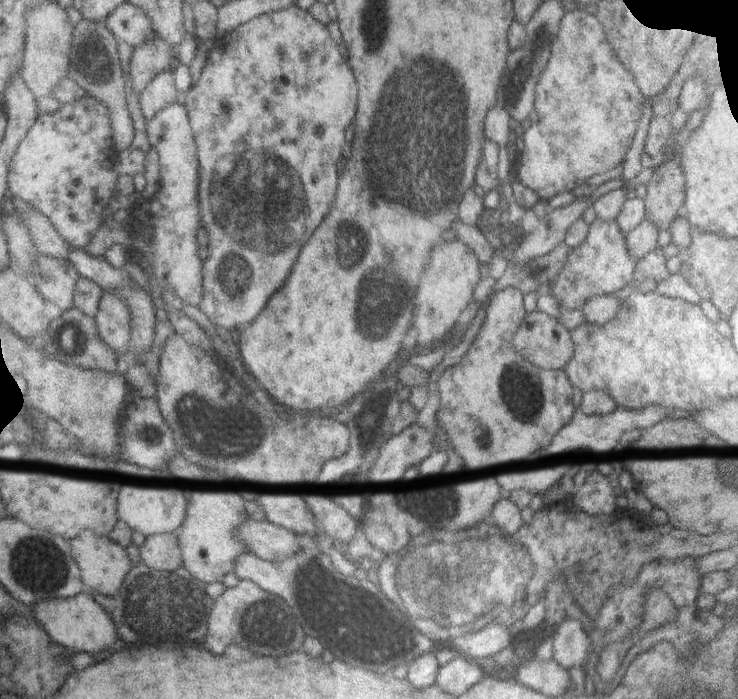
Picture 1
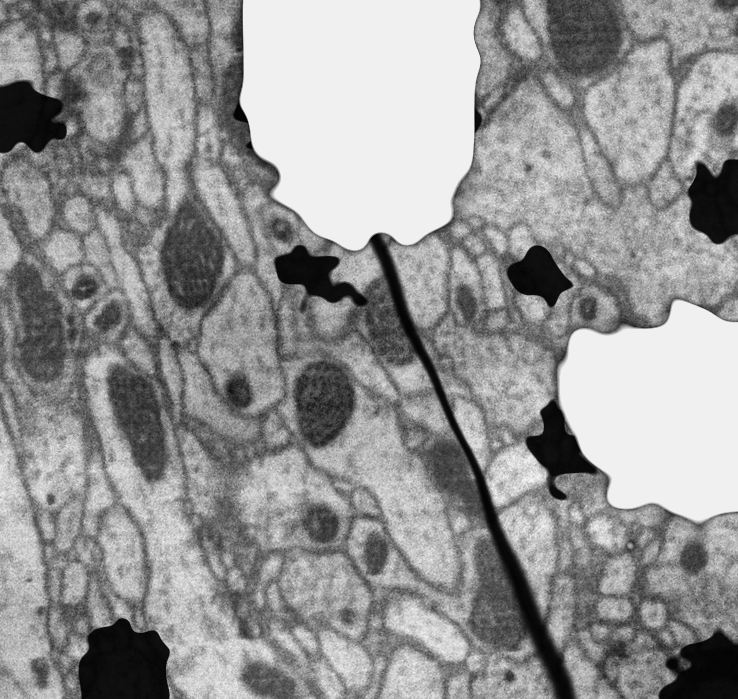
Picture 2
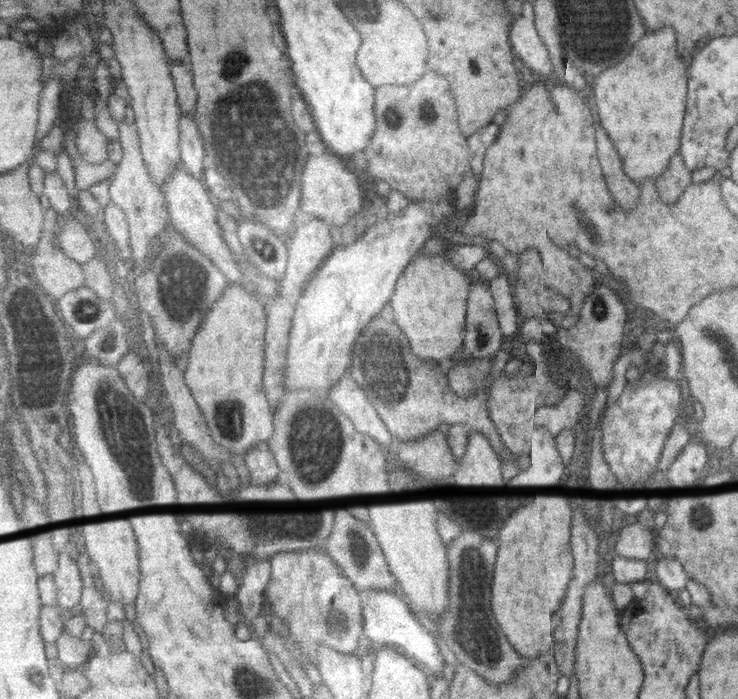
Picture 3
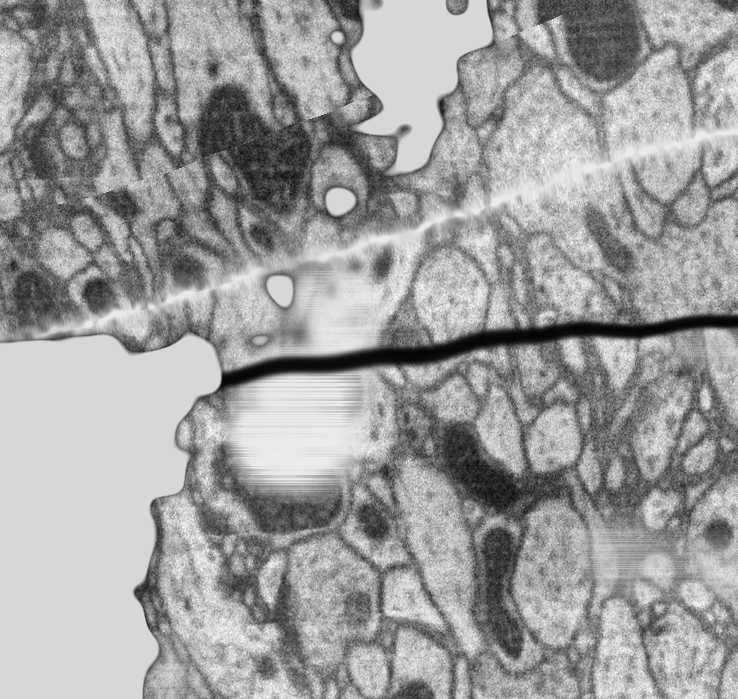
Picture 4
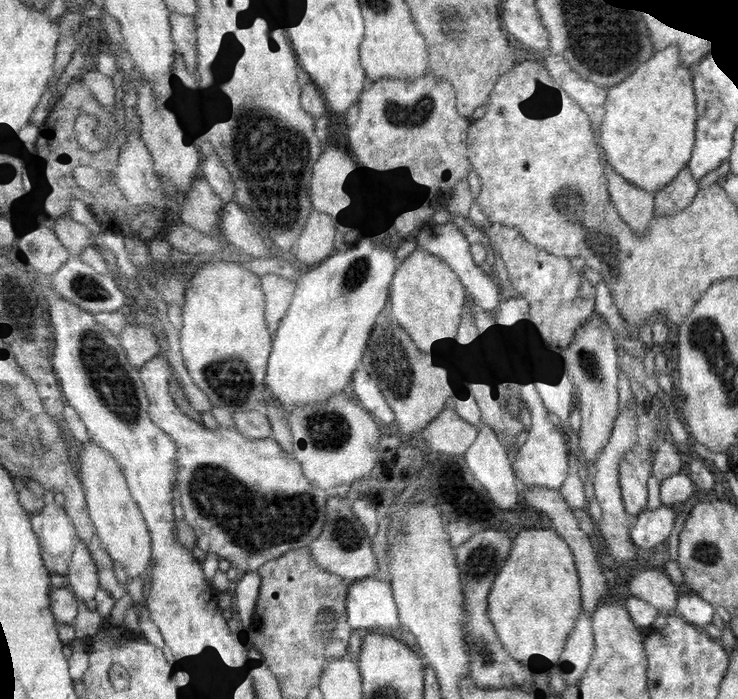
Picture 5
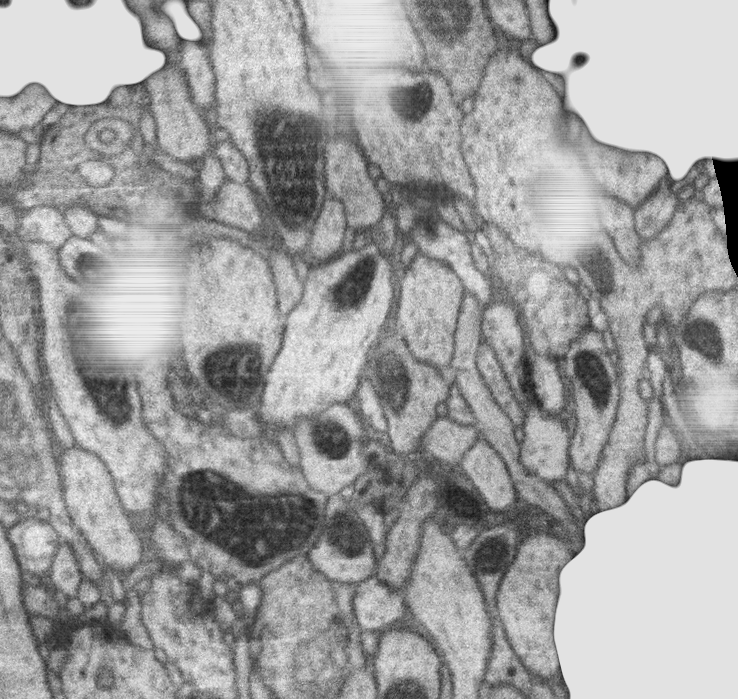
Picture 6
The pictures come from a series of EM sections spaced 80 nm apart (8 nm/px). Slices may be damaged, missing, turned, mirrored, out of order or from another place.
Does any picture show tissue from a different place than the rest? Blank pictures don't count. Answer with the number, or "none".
1

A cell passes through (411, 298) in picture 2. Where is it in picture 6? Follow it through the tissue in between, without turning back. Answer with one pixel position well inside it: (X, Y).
(430, 296)

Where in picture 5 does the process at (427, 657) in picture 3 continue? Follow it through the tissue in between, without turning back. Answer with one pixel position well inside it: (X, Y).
(371, 609)

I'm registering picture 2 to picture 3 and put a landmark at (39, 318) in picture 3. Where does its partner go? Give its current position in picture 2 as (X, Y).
(43, 292)

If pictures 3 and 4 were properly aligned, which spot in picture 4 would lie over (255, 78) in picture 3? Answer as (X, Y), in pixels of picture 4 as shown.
(236, 72)

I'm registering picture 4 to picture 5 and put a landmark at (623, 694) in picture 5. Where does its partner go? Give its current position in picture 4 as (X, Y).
(628, 682)

